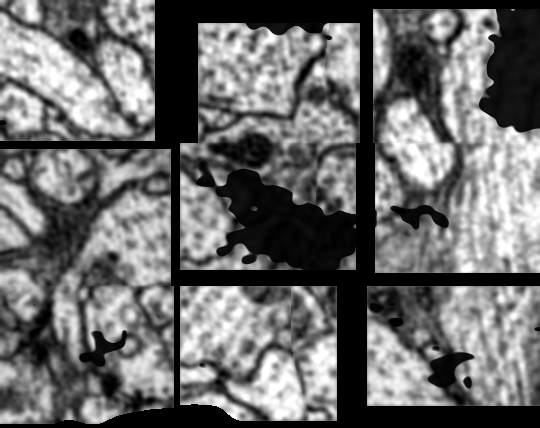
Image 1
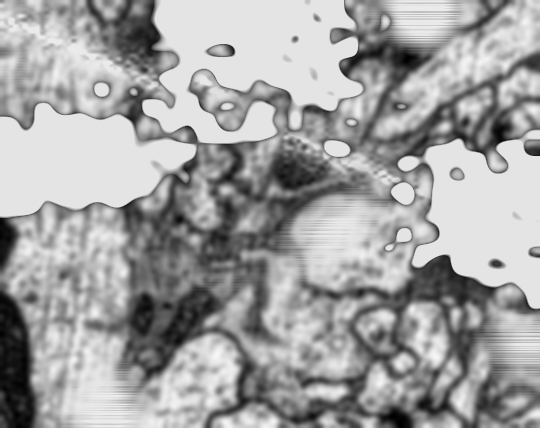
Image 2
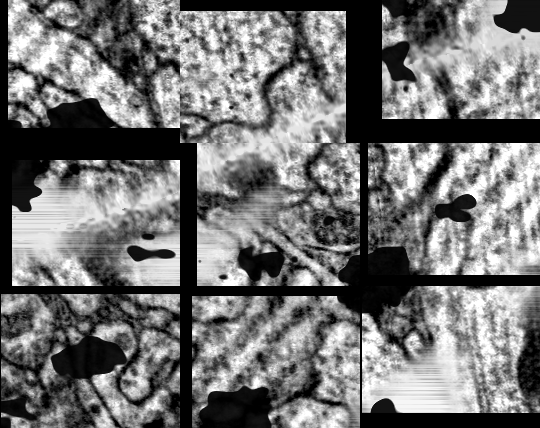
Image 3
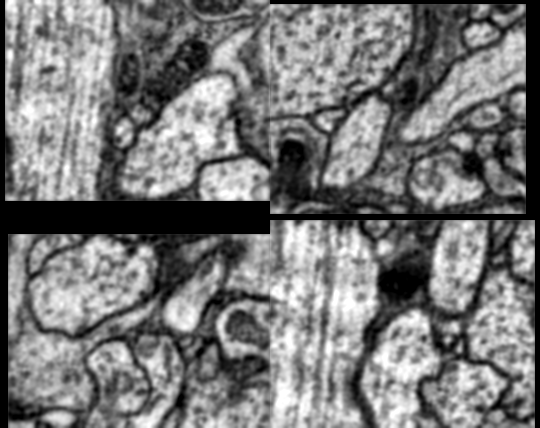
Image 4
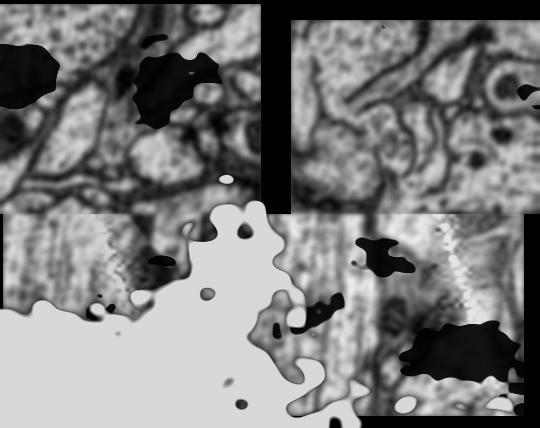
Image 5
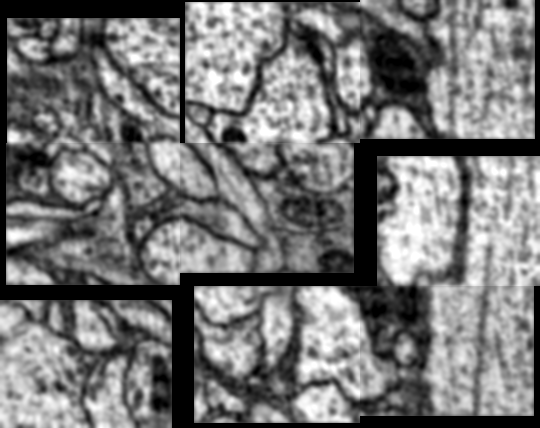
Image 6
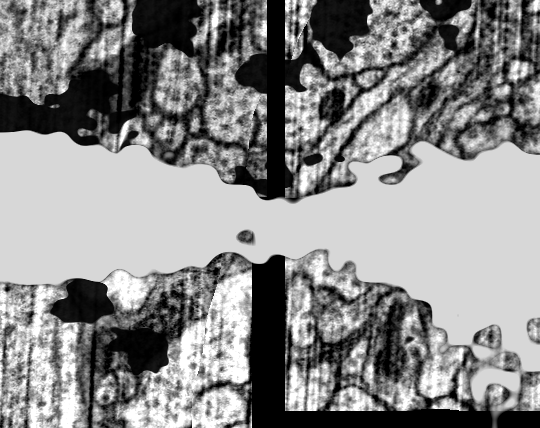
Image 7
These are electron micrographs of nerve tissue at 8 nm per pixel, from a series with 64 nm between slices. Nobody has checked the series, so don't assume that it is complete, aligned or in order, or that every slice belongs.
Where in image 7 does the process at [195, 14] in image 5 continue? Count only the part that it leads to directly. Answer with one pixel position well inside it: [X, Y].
[539, 0]

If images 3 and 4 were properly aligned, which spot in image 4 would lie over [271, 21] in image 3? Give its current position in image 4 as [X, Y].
[527, 233]

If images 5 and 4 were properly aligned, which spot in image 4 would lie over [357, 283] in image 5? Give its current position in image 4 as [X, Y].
[91, 45]

